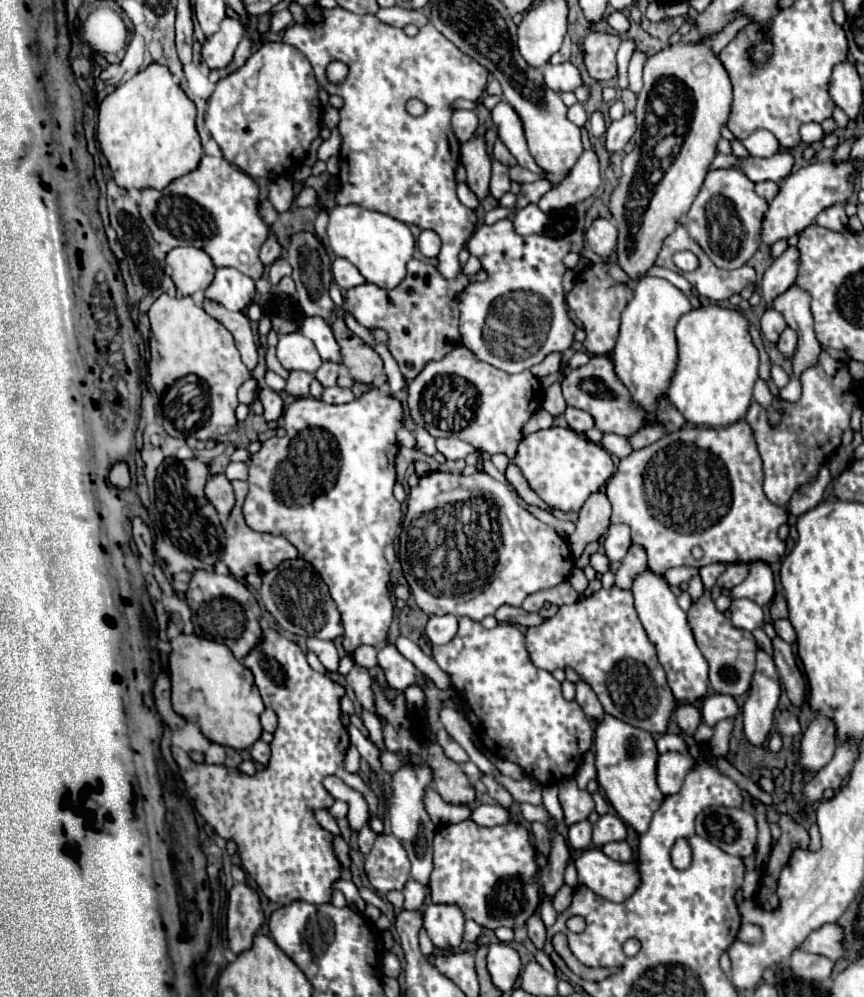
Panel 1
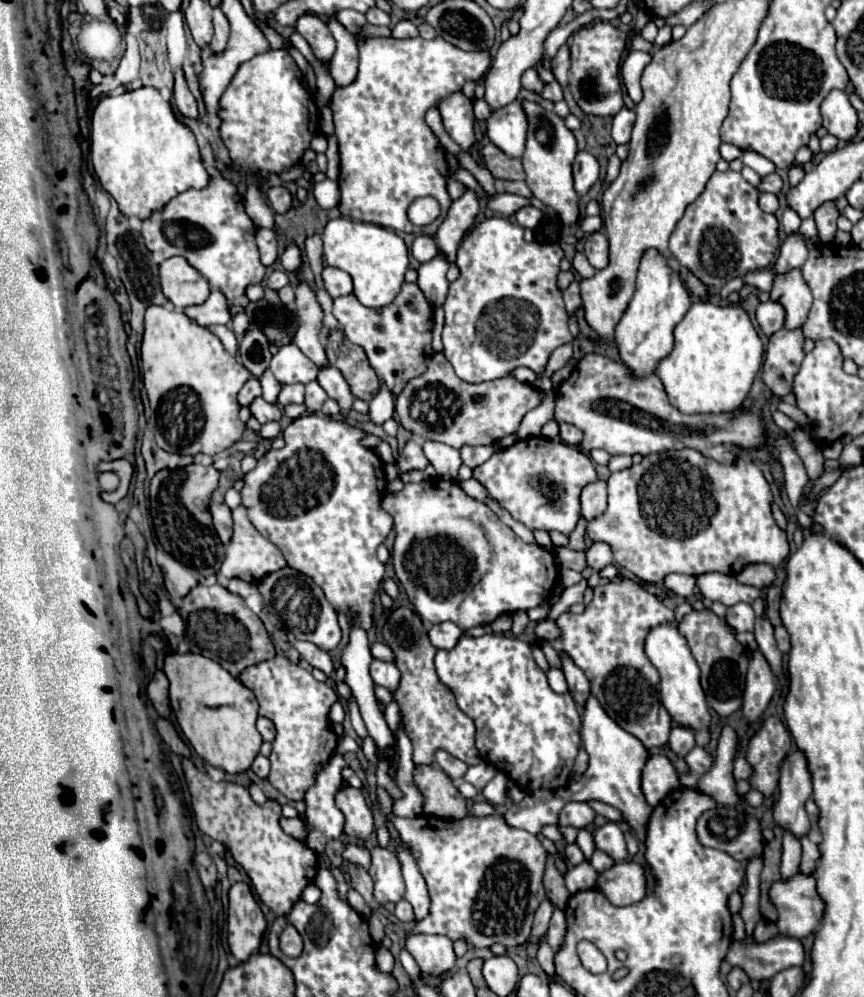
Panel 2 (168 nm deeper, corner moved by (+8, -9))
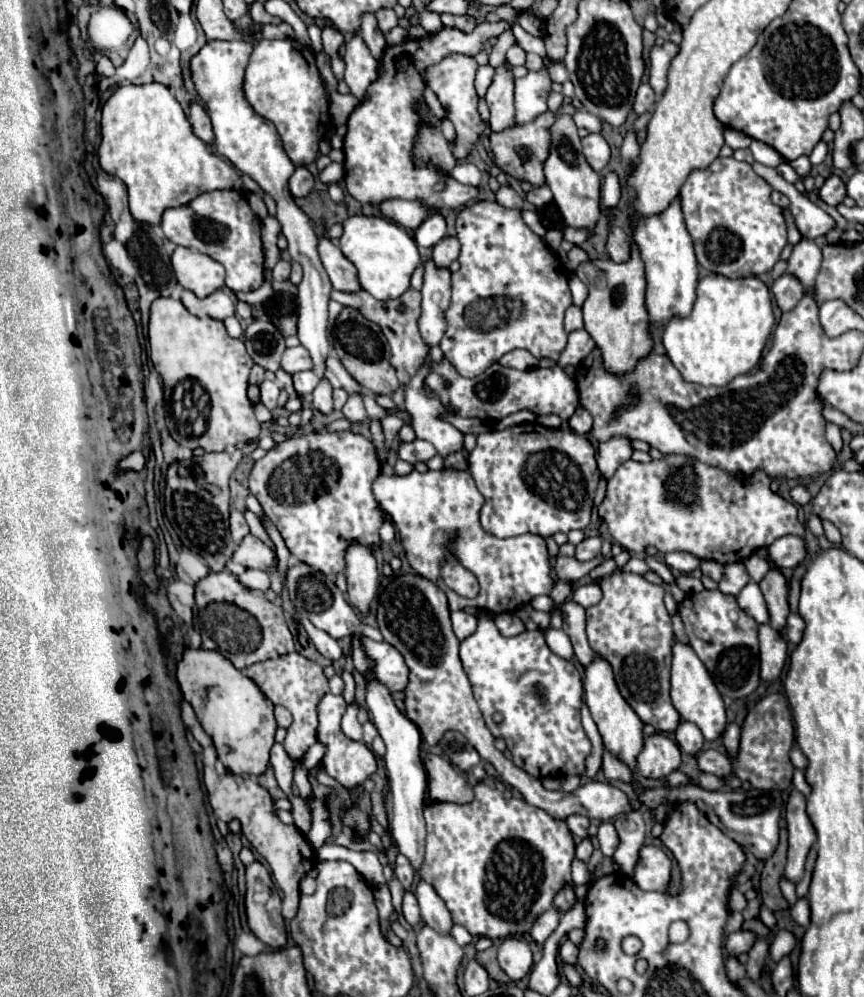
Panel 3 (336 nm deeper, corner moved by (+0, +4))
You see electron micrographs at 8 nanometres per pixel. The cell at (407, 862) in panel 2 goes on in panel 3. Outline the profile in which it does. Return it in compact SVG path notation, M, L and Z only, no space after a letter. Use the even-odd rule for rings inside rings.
M419 881L417 889L415 889L419 907L421 907L421 919L433 927L439 933L449 933L451 931L451 915L445 907L445 903L441 901L441 897L437 897L435 889L427 883L427 881Z

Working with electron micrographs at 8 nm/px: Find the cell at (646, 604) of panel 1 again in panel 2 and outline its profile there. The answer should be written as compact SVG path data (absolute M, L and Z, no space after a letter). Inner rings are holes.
M661 624L649 632L649 636L645 640L645 652L647 652L649 660L653 662L653 666L661 674L661 702L667 708L669 716L679 726L697 730L695 732L697 746L705 748L711 740L711 734L709 734L711 714L709 714L709 706L705 700L705 692L701 690L701 684L699 684L699 666L689 650L685 638L681 638L681 634L675 626Z

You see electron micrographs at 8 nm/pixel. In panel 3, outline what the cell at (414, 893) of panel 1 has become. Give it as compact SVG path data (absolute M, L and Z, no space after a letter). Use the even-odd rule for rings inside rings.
M411 891L405 893L401 913L403 913L403 917L407 919L407 923L409 923L411 927L415 927L415 925L421 921L421 915L419 915L419 903L417 903L417 899L415 899L415 893L411 893Z

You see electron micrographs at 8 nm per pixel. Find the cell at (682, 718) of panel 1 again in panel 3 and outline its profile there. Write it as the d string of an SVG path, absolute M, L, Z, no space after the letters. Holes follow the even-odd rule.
M681 721L679 723L679 727L675 731L675 739L677 739L681 751L691 753L691 755L699 753L703 749L703 745L705 745L701 729L697 729L697 725L693 725L689 721Z

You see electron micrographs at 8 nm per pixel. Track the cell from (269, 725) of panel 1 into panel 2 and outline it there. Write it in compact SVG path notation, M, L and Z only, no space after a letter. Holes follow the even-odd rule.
M259 718L257 720L257 730L263 736L263 740L273 742L273 738L275 738L275 724L269 718Z

